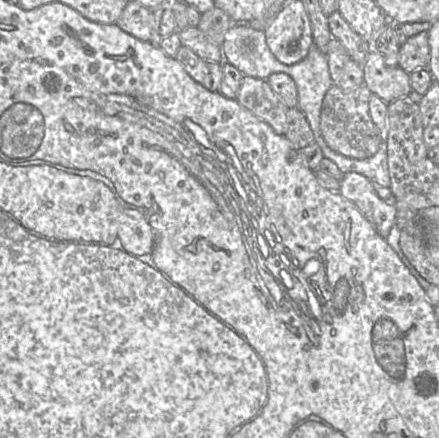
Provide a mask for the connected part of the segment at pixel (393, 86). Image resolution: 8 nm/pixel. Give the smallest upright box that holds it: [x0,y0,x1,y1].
[363,51,412,103]

